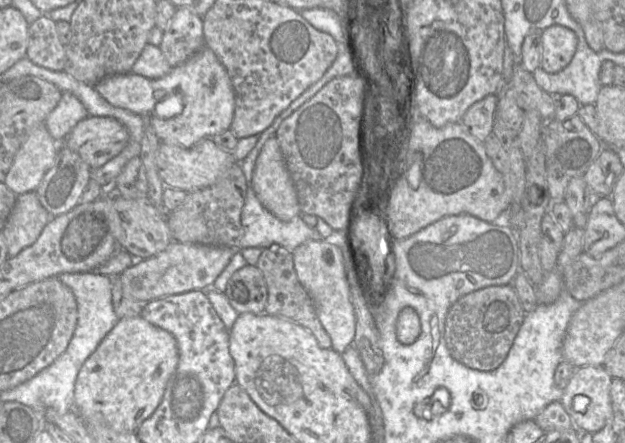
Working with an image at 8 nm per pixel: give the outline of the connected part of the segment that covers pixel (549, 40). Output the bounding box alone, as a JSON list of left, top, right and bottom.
[539,25,577,73]

